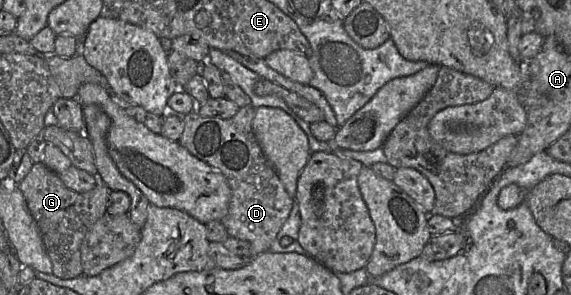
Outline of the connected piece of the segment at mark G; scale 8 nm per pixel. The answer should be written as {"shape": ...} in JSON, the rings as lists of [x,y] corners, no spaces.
{"shape":[[[42,162],[34,163],[17,187],[23,193],[27,208],[38,226],[52,262],[52,274],[61,279],[81,276],[83,239],[91,226],[106,213],[111,190],[105,184],[98,184],[88,192],[75,192],[63,184],[60,175],[47,168]]]}

